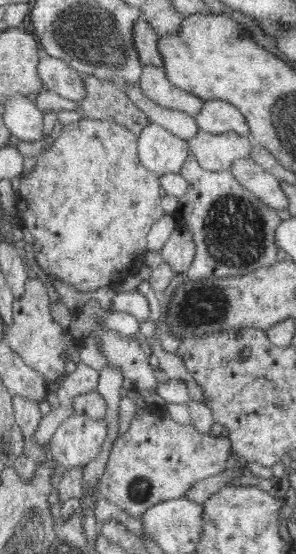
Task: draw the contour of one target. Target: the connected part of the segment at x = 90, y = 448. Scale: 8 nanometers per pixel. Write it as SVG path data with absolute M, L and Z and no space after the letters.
M74 413L65 418L52 435L50 455L63 468L86 466L98 456L107 439L107 420Z

